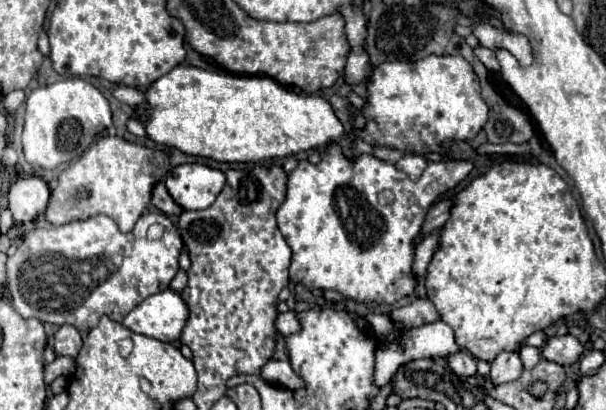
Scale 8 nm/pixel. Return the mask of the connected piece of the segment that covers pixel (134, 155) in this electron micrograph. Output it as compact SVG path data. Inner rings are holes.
M102 137L58 175L58 185L52 189L46 219L52 225L64 225L102 213L112 217L120 231L132 231L138 217L150 203L154 183L164 181L168 171L170 159L166 153L130 143L122 137Z

